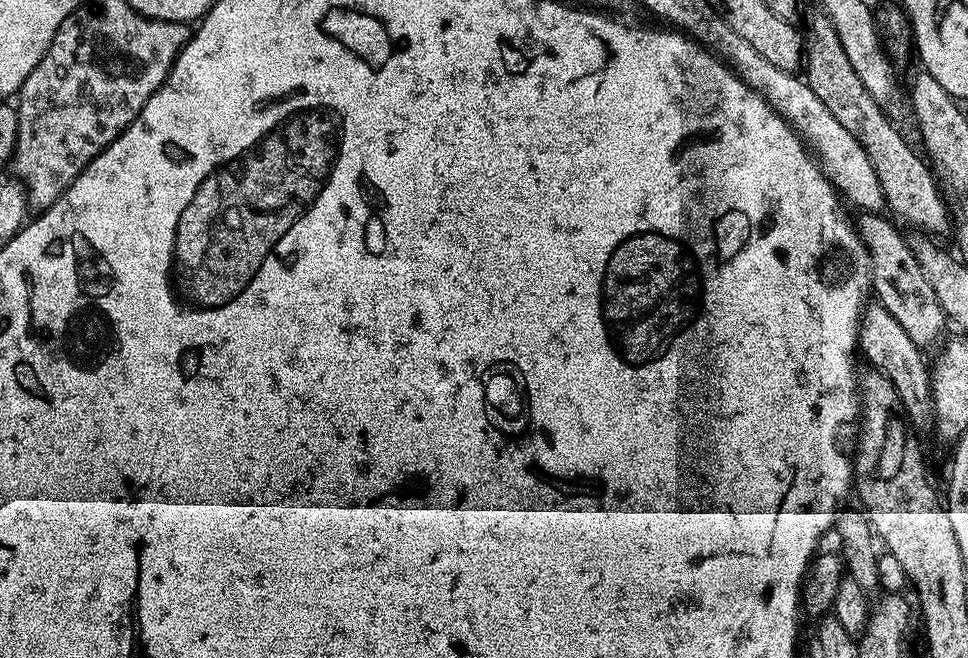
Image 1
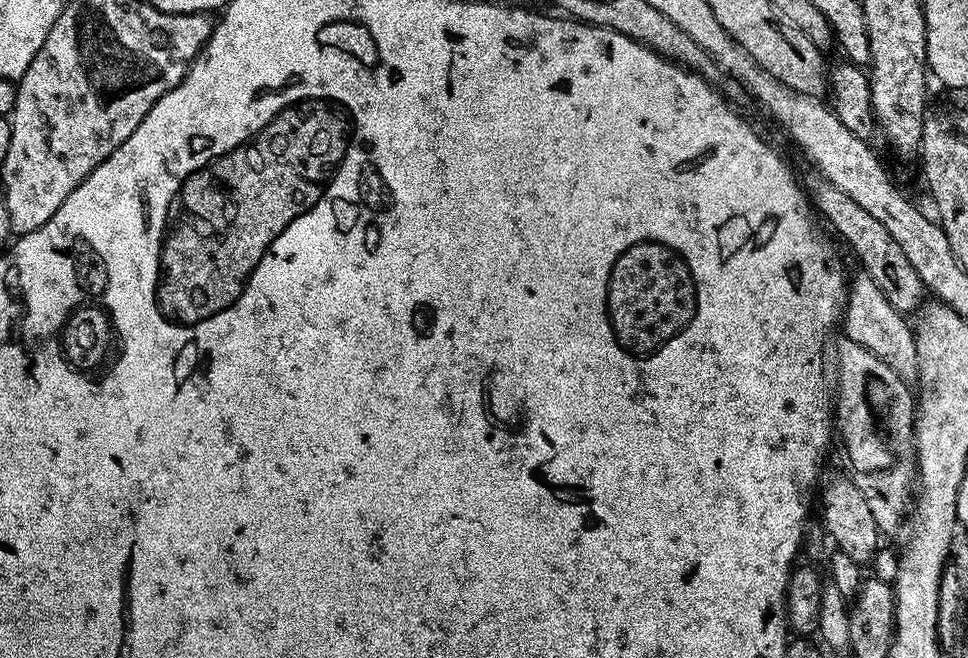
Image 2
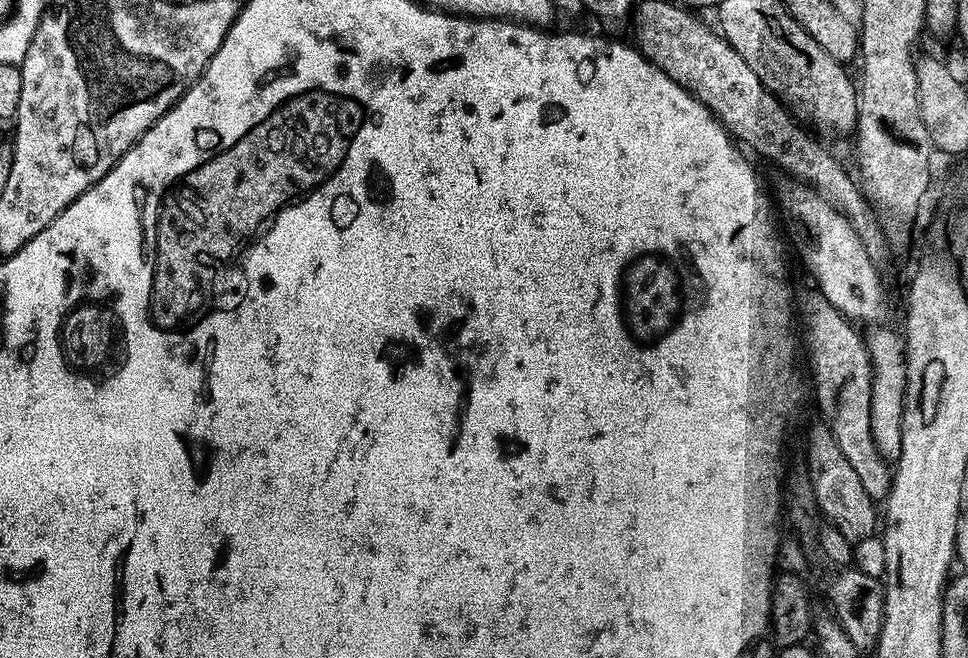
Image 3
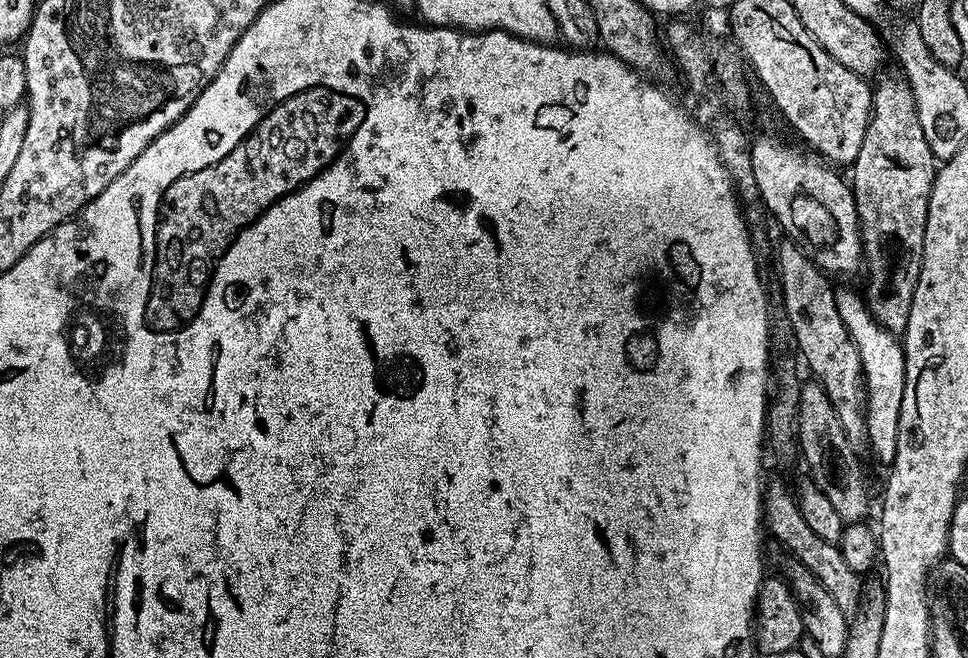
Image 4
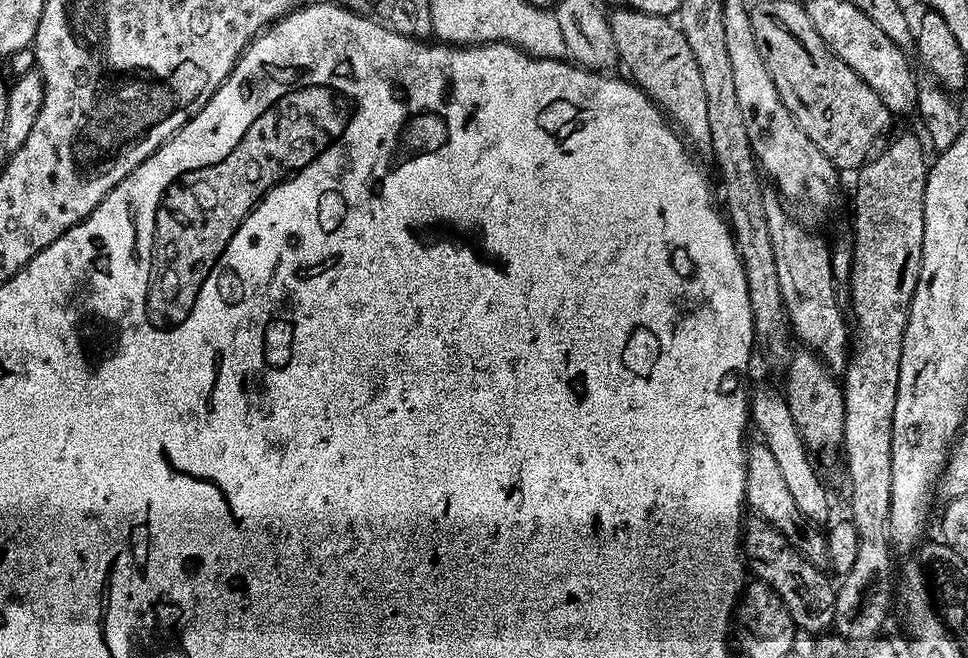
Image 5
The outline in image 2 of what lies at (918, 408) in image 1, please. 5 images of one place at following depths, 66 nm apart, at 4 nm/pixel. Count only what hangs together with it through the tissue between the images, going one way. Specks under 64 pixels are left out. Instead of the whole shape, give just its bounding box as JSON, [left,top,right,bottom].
[842,274,918,381]

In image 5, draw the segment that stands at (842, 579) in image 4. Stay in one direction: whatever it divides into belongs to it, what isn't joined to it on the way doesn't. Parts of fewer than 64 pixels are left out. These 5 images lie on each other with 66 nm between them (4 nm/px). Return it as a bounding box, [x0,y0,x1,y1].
[744,442,828,568]

